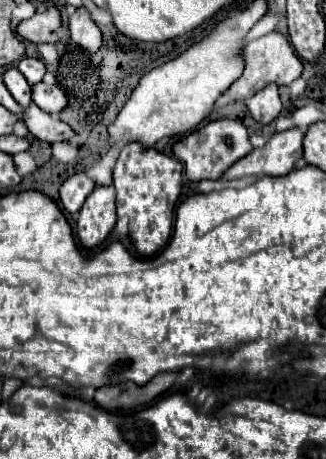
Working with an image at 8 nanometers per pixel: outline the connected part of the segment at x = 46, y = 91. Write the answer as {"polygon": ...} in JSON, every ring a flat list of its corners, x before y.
{"polygon":[[38,82,32,86,32,102,48,114,58,114,68,104,68,98,60,86,48,86,44,82]]}

